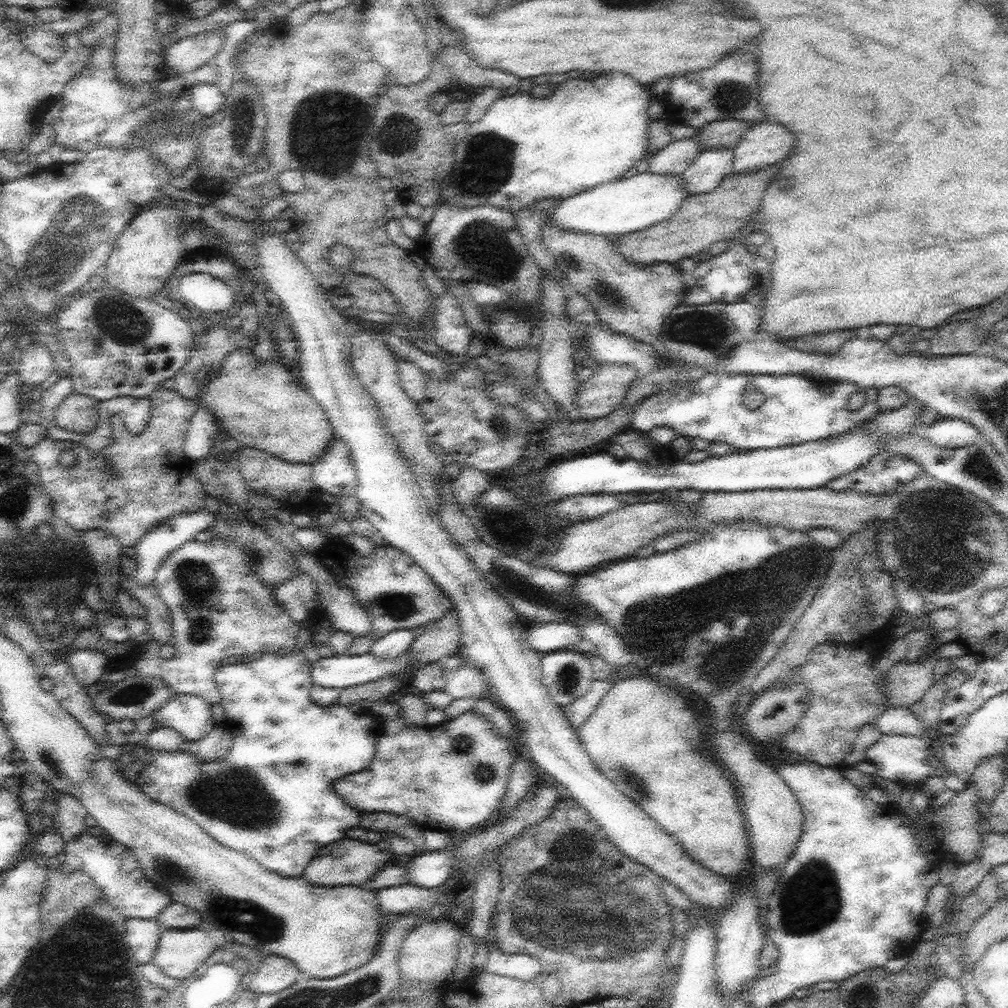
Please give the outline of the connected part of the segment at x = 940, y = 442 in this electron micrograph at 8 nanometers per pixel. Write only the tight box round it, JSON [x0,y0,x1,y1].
[923,417,980,449]

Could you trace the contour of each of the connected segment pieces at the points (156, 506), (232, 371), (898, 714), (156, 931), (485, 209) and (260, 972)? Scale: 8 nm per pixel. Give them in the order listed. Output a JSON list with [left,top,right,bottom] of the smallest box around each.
[[31,386,208,548],[200,349,335,466],[875,707,927,737],[125,919,163,964],[415,203,544,308],[249,953,300,995]]

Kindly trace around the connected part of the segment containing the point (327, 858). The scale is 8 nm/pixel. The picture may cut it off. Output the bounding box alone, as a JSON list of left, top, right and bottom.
[304,836,394,886]

